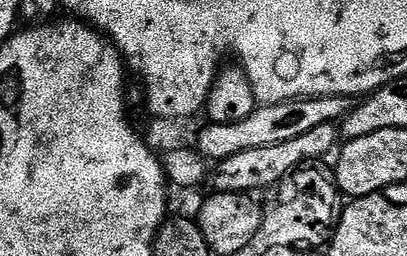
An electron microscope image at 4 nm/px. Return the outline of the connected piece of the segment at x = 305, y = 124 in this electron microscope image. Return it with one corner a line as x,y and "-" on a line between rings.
327,95
321,99
287,99
285,103
265,103
257,106
249,116
236,123
213,123
206,126
205,131
201,130
198,135
198,151
208,161
221,161
244,150
282,145
302,134
310,133
318,125
335,124
343,120
349,110
349,100
342,95

